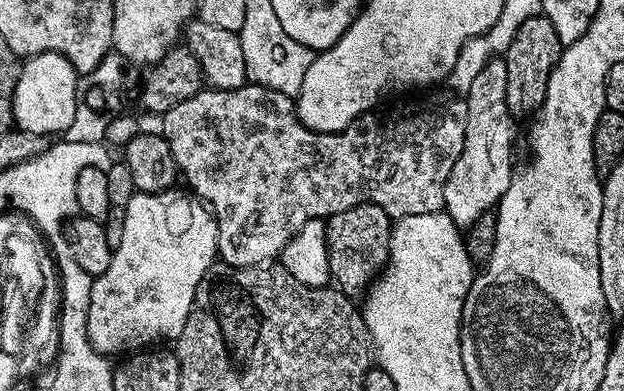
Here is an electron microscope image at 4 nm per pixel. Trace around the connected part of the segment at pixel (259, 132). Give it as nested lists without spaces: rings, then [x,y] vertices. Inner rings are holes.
[[[248,83],[239,89],[200,88],[197,95],[177,103],[168,113],[162,114],[162,136],[166,137],[169,147],[173,151],[175,168],[188,181],[190,192],[208,206],[215,215],[217,231],[219,232],[218,256],[222,264],[233,265],[237,269],[244,269],[250,265],[265,265],[274,262],[282,254],[284,247],[291,242],[293,235],[305,227],[305,223],[316,219],[332,217],[337,211],[349,211],[349,207],[361,203],[373,202],[377,207],[385,210],[393,219],[408,217],[409,215],[429,215],[443,209],[445,183],[449,179],[449,171],[453,171],[453,163],[457,163],[457,155],[461,155],[461,147],[465,143],[465,123],[467,122],[467,103],[462,96],[456,96],[450,91],[435,93],[427,97],[416,109],[403,109],[400,113],[391,113],[388,117],[378,117],[378,112],[362,113],[353,123],[345,126],[340,133],[316,133],[307,128],[299,120],[297,105],[290,96],[271,95],[267,97],[262,85]]]

